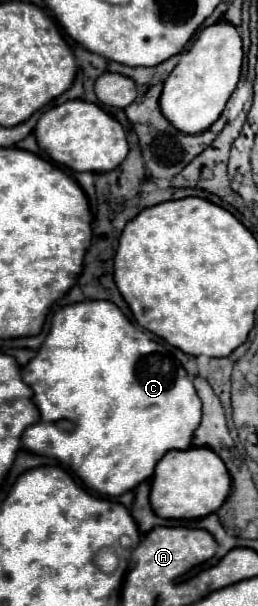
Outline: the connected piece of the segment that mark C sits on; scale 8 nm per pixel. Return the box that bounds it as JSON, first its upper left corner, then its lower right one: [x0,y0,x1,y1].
[23,302,201,496]

